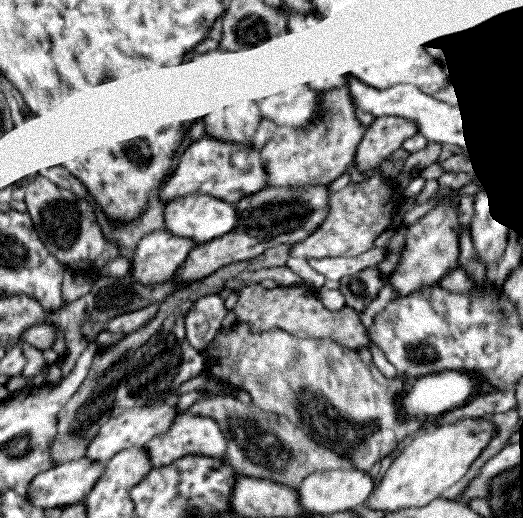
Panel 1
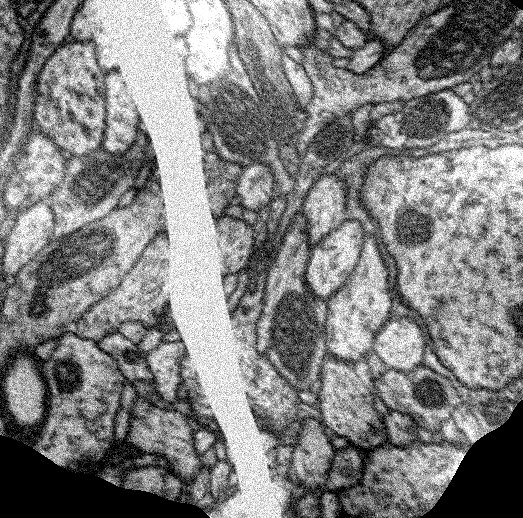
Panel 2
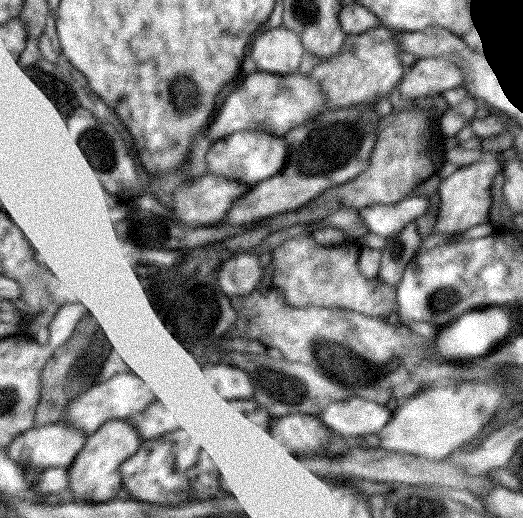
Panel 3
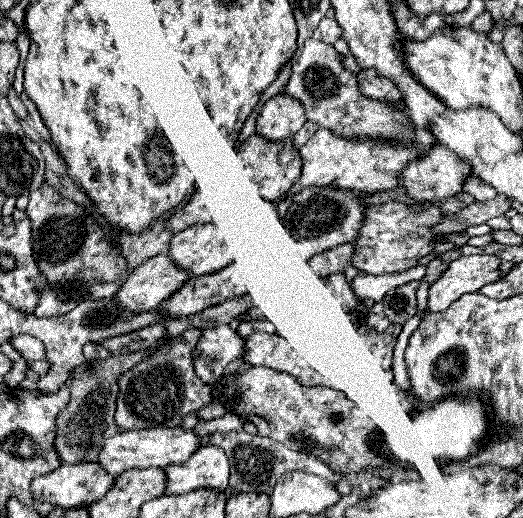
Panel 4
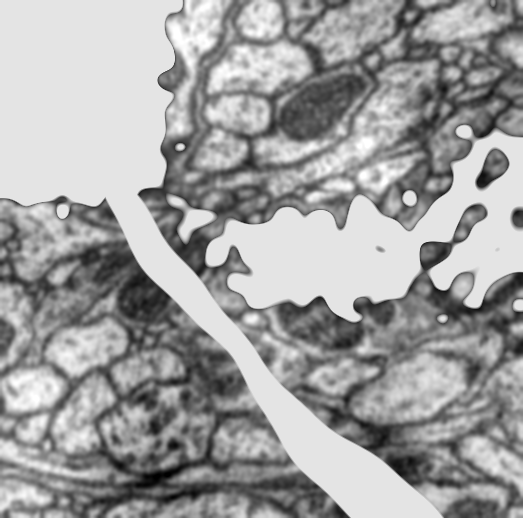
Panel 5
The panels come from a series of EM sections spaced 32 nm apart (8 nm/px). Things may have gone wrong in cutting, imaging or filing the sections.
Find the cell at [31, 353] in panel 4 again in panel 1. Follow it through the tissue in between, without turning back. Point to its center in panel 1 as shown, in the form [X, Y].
[43, 337]

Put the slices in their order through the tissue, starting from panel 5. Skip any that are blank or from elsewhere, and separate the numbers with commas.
5, 2, 3, 1, 4

